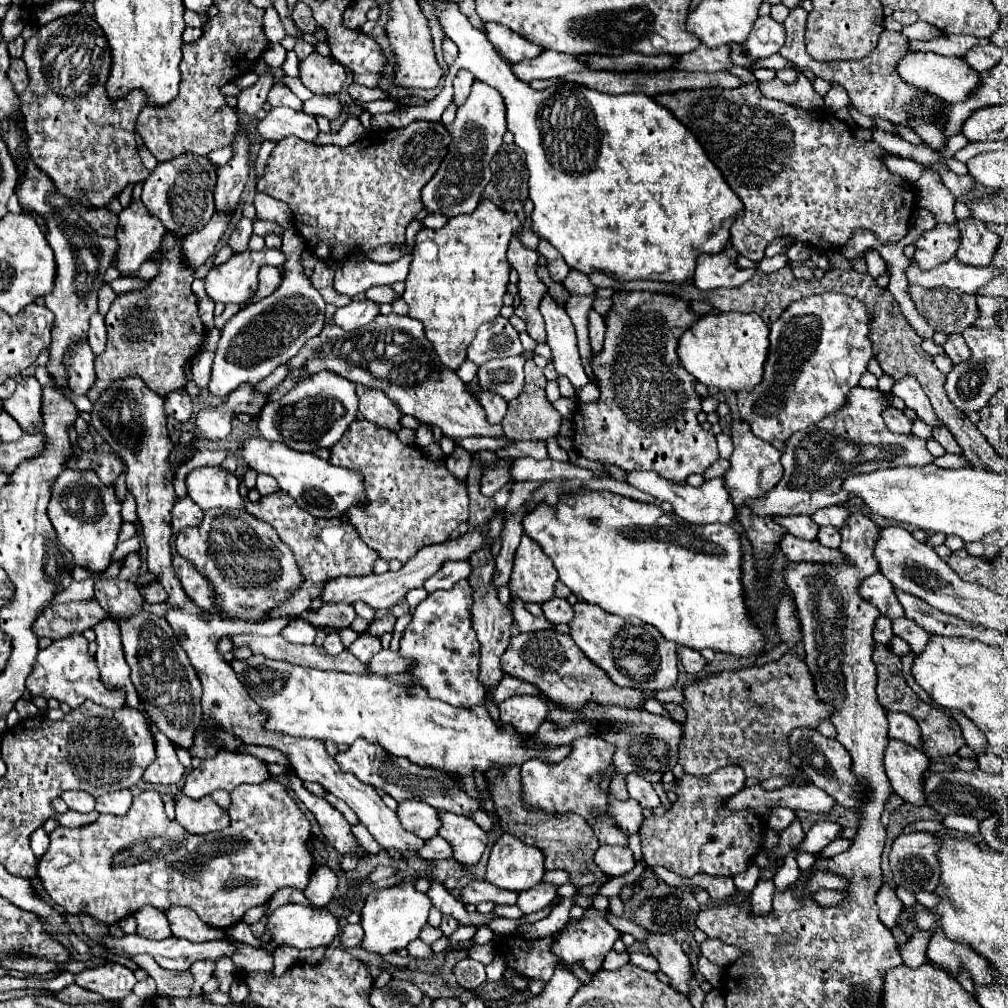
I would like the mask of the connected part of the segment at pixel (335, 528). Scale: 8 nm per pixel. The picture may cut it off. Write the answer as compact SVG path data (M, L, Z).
M283 491L259 497L259 501L251 501L245 495L243 501L245 501L245 509L253 517L271 523L277 529L279 539L293 551L297 567L303 575L301 587L289 599L285 599L285 603L281 603L281 607L273 607L273 611L269 611L269 619L299 617L299 613L309 609L311 599L321 595L321 587L325 587L325 581L329 581L329 579L337 579L343 575L369 575L369 573L373 573L373 563L379 559L379 555L377 555L377 551L371 551L369 545L363 543L363 539L357 535L357 531L353 529L353 525L349 521L345 521L345 519L317 519L313 515L305 513Z

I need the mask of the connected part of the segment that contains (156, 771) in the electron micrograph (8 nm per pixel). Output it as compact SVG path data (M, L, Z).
M149 721L153 737L155 737L155 745L157 745L157 759L145 769L143 781L145 783L177 783L181 781L185 767L181 765L181 761L177 759L175 747L173 743L161 735L161 731L157 731L157 727Z

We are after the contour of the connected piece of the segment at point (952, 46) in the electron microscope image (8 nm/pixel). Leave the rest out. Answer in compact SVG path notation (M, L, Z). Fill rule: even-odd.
M943 35L935 41L920 41L920 40L908 40L910 48L916 51L923 52L935 52L941 53L941 55L957 55L957 57L963 57L971 47L983 43L981 39L977 37L969 37L969 35Z

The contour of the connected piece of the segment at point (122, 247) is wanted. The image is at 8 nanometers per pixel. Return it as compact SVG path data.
M133 199L129 207L119 213L117 225L117 269L121 275L135 275L141 263L161 247L163 235L165 227L161 227L161 221L153 217L139 199Z

